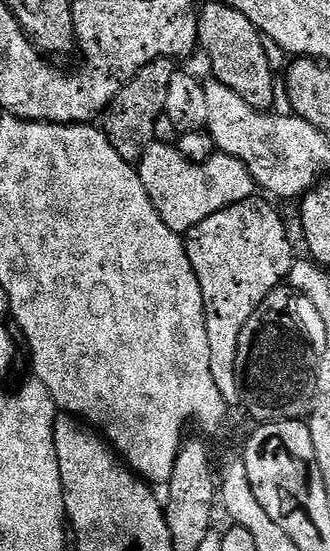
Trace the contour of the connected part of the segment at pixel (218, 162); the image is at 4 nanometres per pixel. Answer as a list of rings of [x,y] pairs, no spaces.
[[[152,142],[137,162],[137,167],[141,186],[145,186],[149,202],[153,202],[157,214],[161,214],[161,222],[180,234],[190,232],[193,226],[205,222],[205,218],[237,202],[252,199],[257,192],[255,179],[247,167],[237,158],[220,151],[205,162],[194,164],[179,153],[178,147]]]

